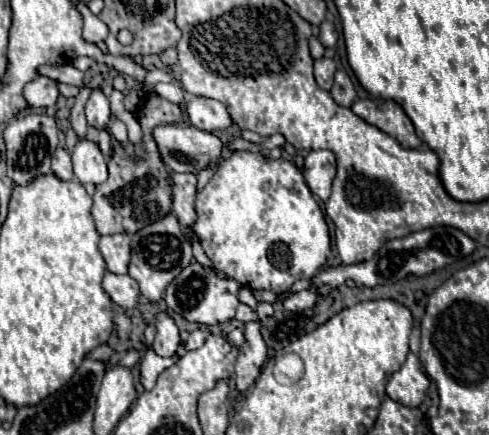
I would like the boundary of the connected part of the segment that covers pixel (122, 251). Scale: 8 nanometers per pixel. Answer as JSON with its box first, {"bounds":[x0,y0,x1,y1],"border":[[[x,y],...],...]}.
{"bounds":[98,234,130,274],"border":[[[128,234],[102,236],[98,248],[110,272],[128,274],[128,264],[130,264],[130,236]]]}

